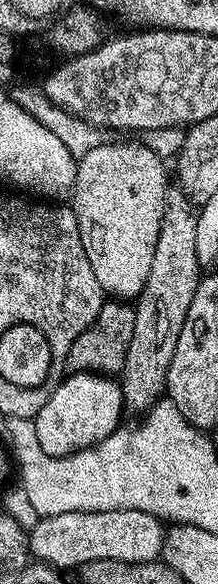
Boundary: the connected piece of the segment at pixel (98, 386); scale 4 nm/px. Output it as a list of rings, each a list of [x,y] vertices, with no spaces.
[[[80,371],[67,374],[58,383],[32,422],[40,445],[49,455],[74,455],[107,439],[123,422],[122,411],[122,388],[113,378]]]

